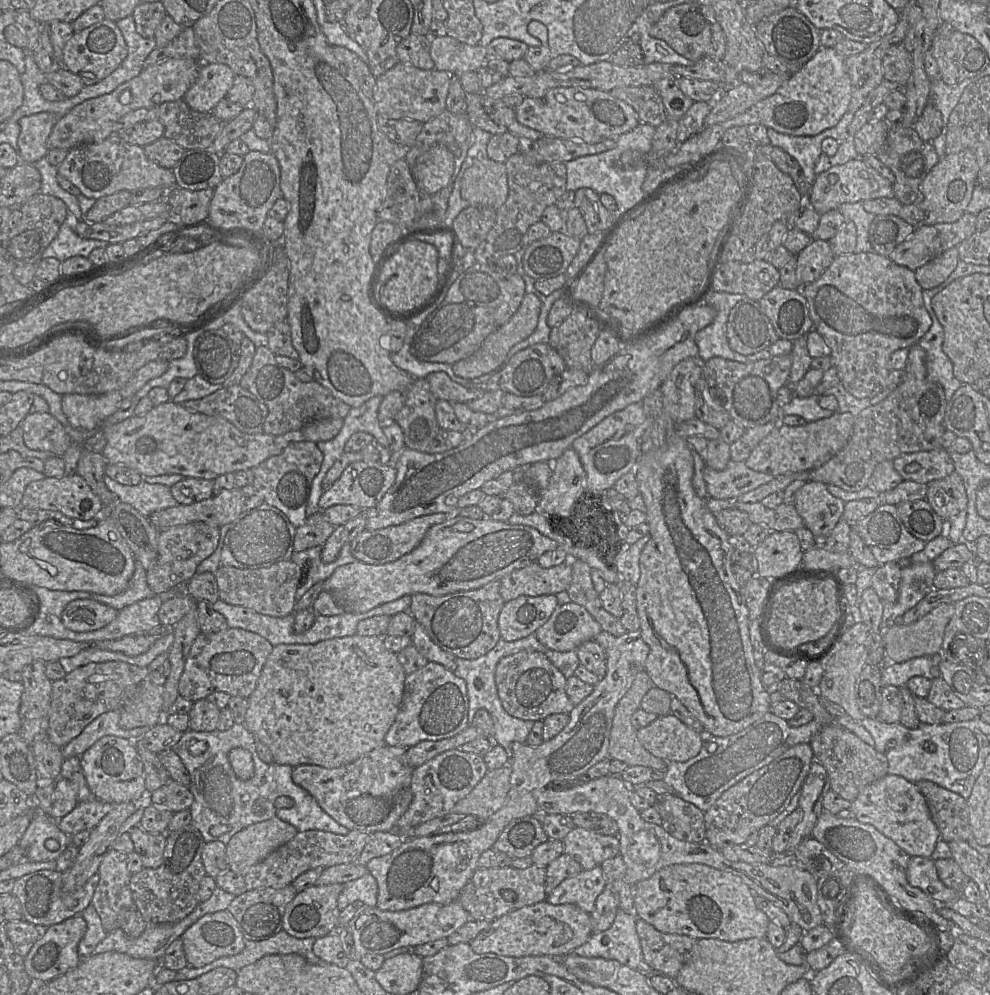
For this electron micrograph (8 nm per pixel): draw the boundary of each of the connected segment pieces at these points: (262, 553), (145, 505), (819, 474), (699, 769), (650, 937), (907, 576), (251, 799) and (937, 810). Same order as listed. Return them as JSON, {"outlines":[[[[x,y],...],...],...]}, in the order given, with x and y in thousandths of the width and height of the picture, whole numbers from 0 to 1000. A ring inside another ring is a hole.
{"outlines":[[[[266,506],[245,514],[236,524],[222,530],[225,544],[222,567],[245,573],[270,571],[283,564],[293,563],[297,555],[299,530],[281,511]]],[[[181,476],[145,478],[138,487],[124,487],[108,477],[104,483],[107,489],[124,505],[132,508],[145,520],[168,511],[181,508],[172,494],[172,489],[187,479]]],[[[927,345],[917,352],[914,380],[892,403],[877,409],[863,421],[861,436],[854,448],[830,468],[816,474],[793,476],[744,499],[751,506],[769,505],[783,494],[791,494],[803,482],[829,484],[857,494],[873,491],[884,471],[892,463],[911,457],[939,453],[948,449],[954,433],[957,404],[952,388],[936,381],[935,354]]],[[[778,715],[749,735],[726,741],[711,739],[706,758],[692,766],[676,766],[670,785],[678,790],[682,798],[713,816],[737,791],[776,769],[783,762],[802,749],[819,746],[828,733],[824,724],[807,731],[800,731],[796,725]]],[[[642,923],[642,936],[653,969],[669,980],[682,984],[703,944],[667,937],[646,923]]],[[[948,538],[936,545],[931,554],[921,558],[919,564],[910,567],[907,601],[903,606],[893,606],[891,633],[924,610],[941,592],[946,577],[942,564],[961,549],[959,541]]],[[[237,727],[229,735],[218,733],[213,736],[199,736],[191,733],[173,753],[183,762],[192,778],[191,794],[196,800],[195,808],[191,812],[192,828],[203,837],[207,846],[222,845],[228,849],[239,836],[276,821],[294,828],[301,836],[323,834],[343,839],[351,839],[354,836],[326,815],[309,794],[296,786],[296,771],[280,767],[270,768],[263,763],[258,741],[246,728]],[[235,752],[245,752],[255,759],[257,779],[249,785],[240,783],[233,771],[230,758]],[[283,800],[293,801],[296,810],[280,813],[278,805]],[[220,828],[231,830],[229,838],[219,841],[213,838],[213,831]]],[[[940,785],[924,787],[932,799],[949,843],[957,847],[977,845],[981,840],[976,804]]]]}

